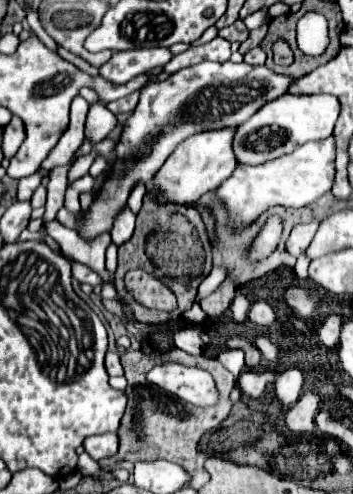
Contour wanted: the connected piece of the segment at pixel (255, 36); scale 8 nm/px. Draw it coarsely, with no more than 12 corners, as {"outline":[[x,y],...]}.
{"outline":[[268,22],[252,30],[248,40],[240,44],[240,54],[246,54],[248,50],[256,48],[262,38],[266,36]]}

